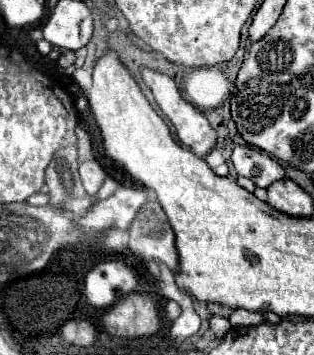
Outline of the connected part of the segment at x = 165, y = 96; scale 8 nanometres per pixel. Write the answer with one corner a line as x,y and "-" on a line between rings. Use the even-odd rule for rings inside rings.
143,67
141,73
143,73
145,83
147,83
149,89
153,91
159,109
161,109
163,115
173,123
179,141
181,141
185,147
189,147
197,157
205,159
205,157
215,149
215,145
217,145
217,131
209,125
207,117
205,117
199,109
195,109
191,103
187,103
187,101
181,97
181,93
179,93
179,89
177,89
177,85
175,85
175,81
173,81
171,77
161,75
161,73
157,73
157,71
151,71
151,69
147,69
147,67

